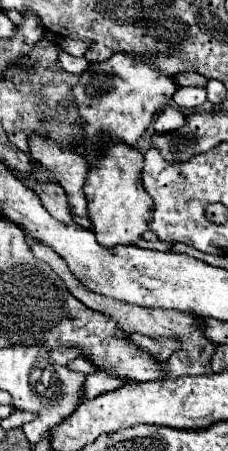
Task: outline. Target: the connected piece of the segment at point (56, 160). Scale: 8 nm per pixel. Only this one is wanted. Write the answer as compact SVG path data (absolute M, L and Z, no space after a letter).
M33 133L29 137L29 147L31 147L31 159L39 161L43 167L55 173L57 183L69 195L73 213L77 217L89 219L87 195L83 193L83 185L91 167L85 161L85 157L77 155L75 151L61 149L59 145L55 145L55 141L47 141L47 137L39 133Z

